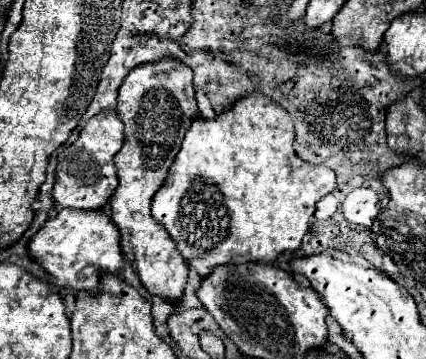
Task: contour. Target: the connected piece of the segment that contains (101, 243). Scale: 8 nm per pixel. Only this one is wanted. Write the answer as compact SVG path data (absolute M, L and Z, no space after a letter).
M60 210L56 218L48 220L44 228L34 234L28 244L28 252L54 278L54 286L68 288L72 292L84 290L88 294L98 294L100 278L106 272L120 276L124 266L118 228L102 210Z

